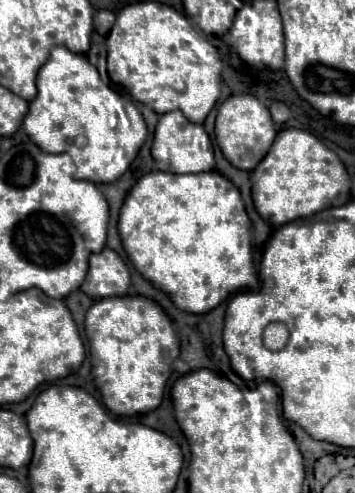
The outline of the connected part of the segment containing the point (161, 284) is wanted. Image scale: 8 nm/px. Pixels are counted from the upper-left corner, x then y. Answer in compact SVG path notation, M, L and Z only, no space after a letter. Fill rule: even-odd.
M154 171L144 175L128 193L118 221L120 239L144 279L170 295L174 305L188 313L208 313L238 291L258 291L258 275L252 265L252 229L240 191L218 171L200 175L176 175Z

